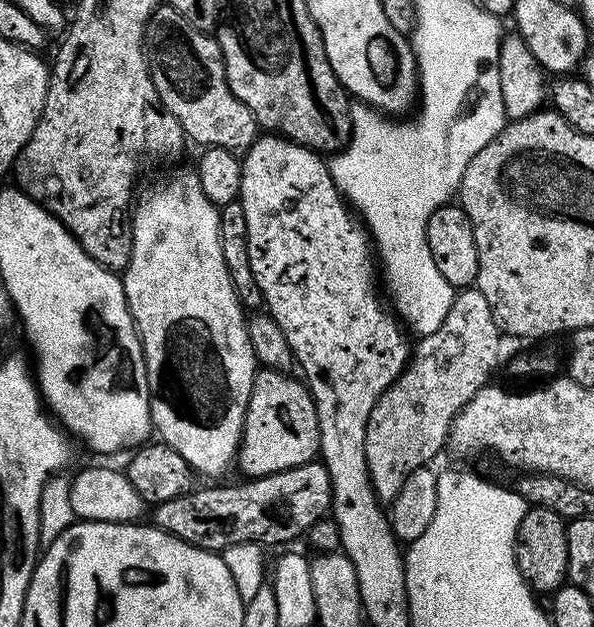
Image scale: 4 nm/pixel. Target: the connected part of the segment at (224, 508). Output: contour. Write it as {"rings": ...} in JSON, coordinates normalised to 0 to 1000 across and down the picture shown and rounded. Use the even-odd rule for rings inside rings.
{"rings":[[[539,735],[502,742],[495,748],[475,748],[468,754],[455,754],[439,764],[418,761],[409,767],[412,770],[404,770],[399,777],[332,775],[315,783],[306,793],[293,793],[288,799],[264,802],[254,810],[254,833],[279,850],[333,876],[375,882],[382,872],[392,872],[402,866],[485,866],[503,853],[507,858],[530,833],[547,826],[559,813],[556,754]]]}

